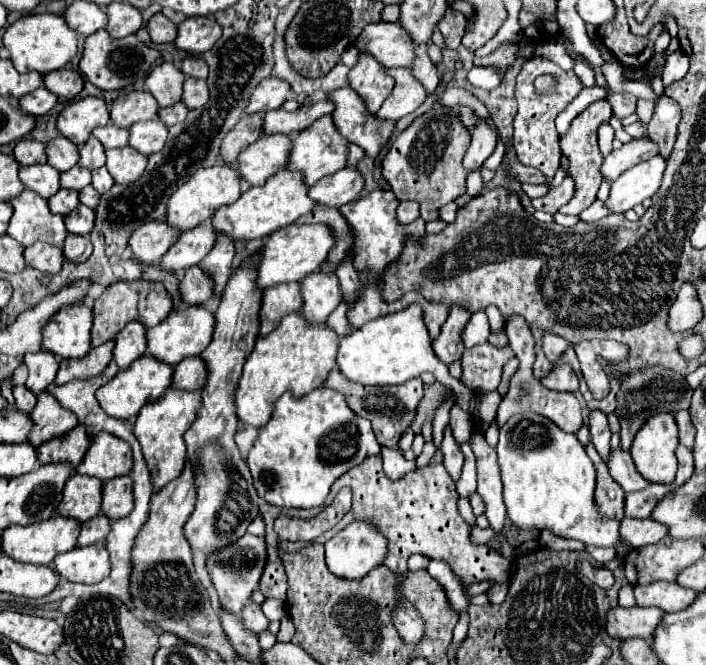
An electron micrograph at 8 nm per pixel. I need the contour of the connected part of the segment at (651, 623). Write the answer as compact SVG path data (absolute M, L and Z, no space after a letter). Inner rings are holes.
M639 605L631 609L615 607L607 615L607 631L611 637L619 637L619 639L643 637L651 641L663 617L665 611L657 607L639 607Z

